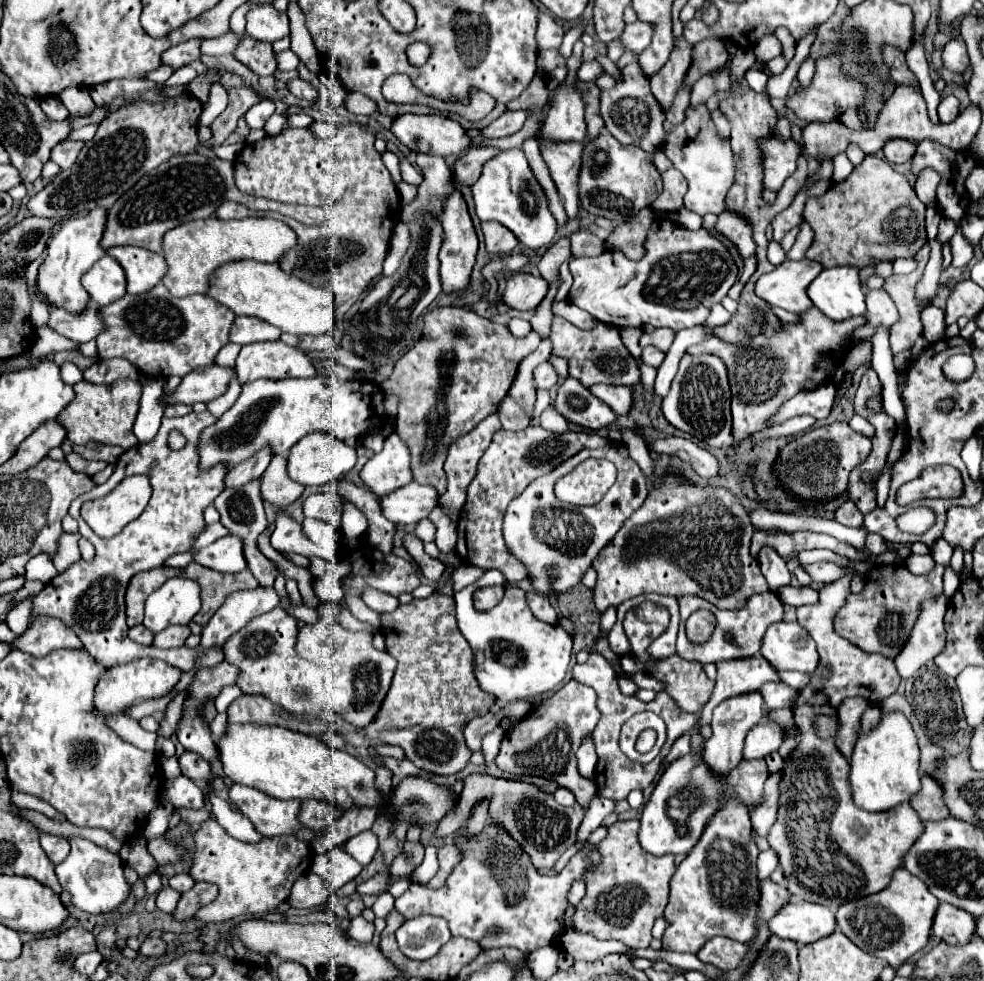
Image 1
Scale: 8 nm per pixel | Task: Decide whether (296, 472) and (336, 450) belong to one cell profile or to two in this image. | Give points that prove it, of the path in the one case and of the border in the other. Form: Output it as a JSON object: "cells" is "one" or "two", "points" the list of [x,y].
{"cells":"one","points":[[315,473]]}

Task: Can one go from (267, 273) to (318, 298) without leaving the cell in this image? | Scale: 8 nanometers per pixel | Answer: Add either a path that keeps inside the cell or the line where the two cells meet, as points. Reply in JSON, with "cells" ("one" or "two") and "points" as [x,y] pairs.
{"cells":"one","points":[[293,286]]}

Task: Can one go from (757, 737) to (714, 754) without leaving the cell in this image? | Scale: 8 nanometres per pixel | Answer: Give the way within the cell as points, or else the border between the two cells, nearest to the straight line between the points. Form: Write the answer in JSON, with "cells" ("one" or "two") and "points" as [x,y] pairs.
{"cells":"two","points":[[742,760],[742,750],[744,747],[744,740],[747,736],[747,733],[753,727],[755,727],[755,725],[759,725],[759,723],[765,721]]}

